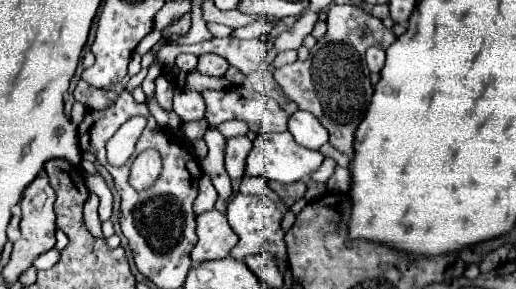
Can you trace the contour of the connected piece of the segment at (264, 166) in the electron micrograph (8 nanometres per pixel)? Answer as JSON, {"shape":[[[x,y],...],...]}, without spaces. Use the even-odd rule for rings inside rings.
{"shape":[[[290,132],[258,134],[253,141],[252,152],[246,160],[246,174],[264,176],[268,180],[292,184],[292,182],[298,182],[298,180],[304,180],[306,176],[310,176],[322,164],[322,160],[324,160],[324,156],[318,150],[310,150],[310,148],[296,144]]]}

